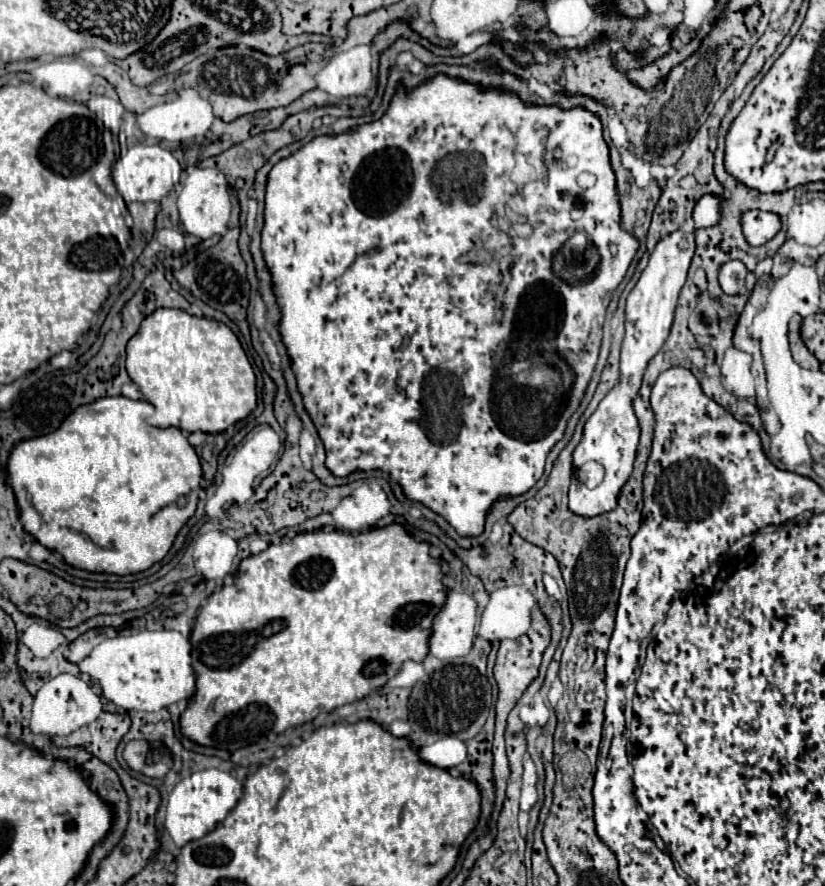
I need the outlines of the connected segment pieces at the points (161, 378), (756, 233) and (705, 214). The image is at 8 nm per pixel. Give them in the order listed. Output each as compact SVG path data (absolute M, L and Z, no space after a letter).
M159 309L143 319L139 333L127 343L127 373L155 407L149 423L155 427L177 427L185 433L223 433L227 427L249 417L257 409L257 377L237 339L221 321L193 317L181 309Z
M755 209L741 215L741 227L749 245L763 245L777 235L777 231L781 229L781 221L775 213Z
M703 195L693 209L693 221L695 221L695 230L699 227L715 227L721 219L721 209L723 209L723 195Z

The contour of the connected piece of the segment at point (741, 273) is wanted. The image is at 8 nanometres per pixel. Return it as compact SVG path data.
M727 261L719 269L719 285L727 295L737 295L745 289L745 277L747 277L747 267L739 261Z

